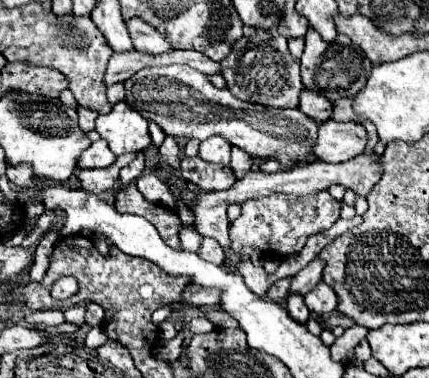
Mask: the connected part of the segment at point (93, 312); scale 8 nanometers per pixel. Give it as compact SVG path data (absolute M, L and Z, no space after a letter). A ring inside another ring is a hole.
M86 303L86 325L88 327L100 327L104 319L104 311L100 305L94 303Z

